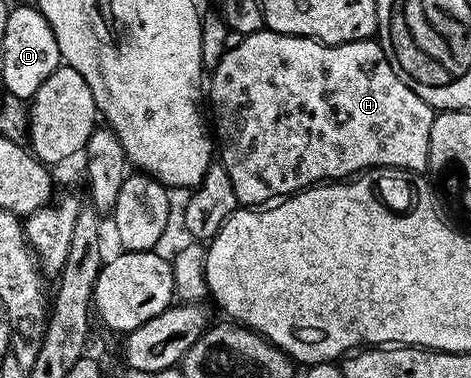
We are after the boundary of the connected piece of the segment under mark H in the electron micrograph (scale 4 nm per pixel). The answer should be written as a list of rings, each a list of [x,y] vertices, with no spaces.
[[[269,29],[257,31],[255,35],[247,35],[239,38],[237,42],[238,44],[235,47],[234,44],[227,46],[226,52],[220,57],[218,64],[212,68],[211,75],[214,76],[211,79],[209,76],[208,79],[208,99],[210,95],[211,101],[214,102],[214,123],[212,119],[212,131],[216,136],[217,146],[220,148],[220,162],[224,169],[228,169],[228,177],[232,180],[232,189],[236,189],[236,197],[243,208],[258,209],[263,205],[269,204],[271,201],[278,201],[283,197],[295,195],[297,191],[302,191],[305,187],[313,187],[327,181],[346,181],[372,167],[385,167],[387,169],[412,171],[415,173],[425,172],[430,167],[430,134],[432,133],[432,121],[436,114],[435,108],[429,107],[423,99],[416,97],[416,93],[412,89],[408,89],[408,85],[404,85],[404,81],[400,81],[400,77],[396,77],[396,69],[392,69],[392,65],[388,61],[388,57],[384,53],[381,43],[377,41],[363,41],[361,43],[336,43],[331,45],[329,43],[319,43],[316,39],[305,39],[299,35],[281,35]]]

